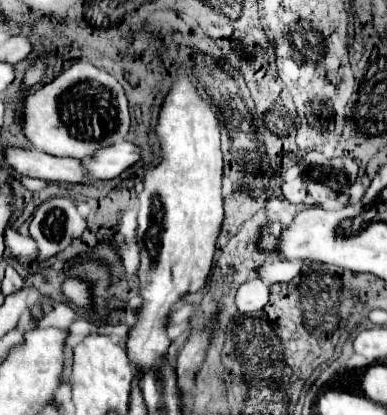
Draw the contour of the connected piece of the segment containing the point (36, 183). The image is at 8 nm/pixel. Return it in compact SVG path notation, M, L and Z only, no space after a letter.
M22 176L19 181L24 190L29 192L40 191L49 185L47 181L36 178L29 178L26 176Z

